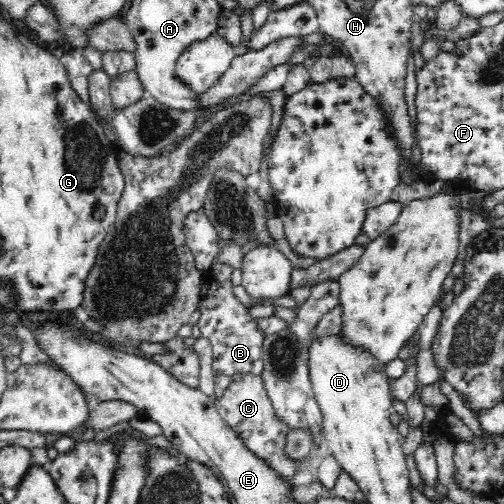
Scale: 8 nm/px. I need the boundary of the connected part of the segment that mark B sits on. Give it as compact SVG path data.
M213 262L211 267L204 271L201 278L201 291L198 312L200 319L198 327L202 338L210 342L214 353L212 372L214 377L226 376L230 379L239 375L252 375L261 377L263 372L264 335L256 327L255 318L250 315L249 308L238 301L232 293L230 279L234 268L227 264Z

